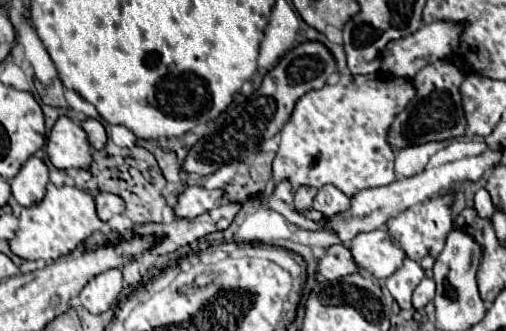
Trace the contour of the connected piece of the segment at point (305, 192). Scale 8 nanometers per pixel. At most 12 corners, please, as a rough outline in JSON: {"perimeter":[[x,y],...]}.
{"perimeter":[[301,187],[295,193],[297,211],[311,209],[317,189]]}

